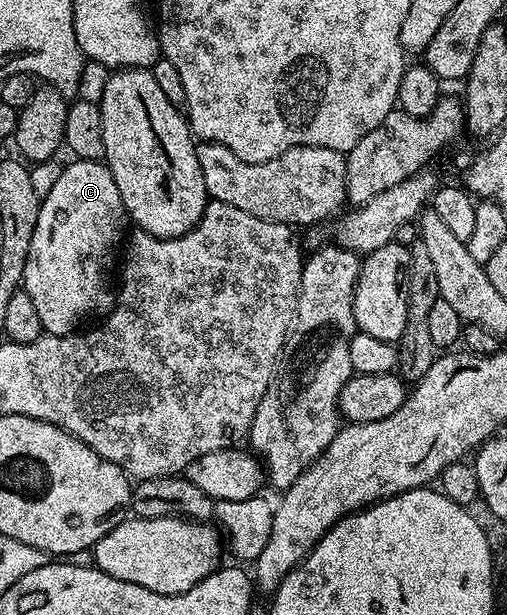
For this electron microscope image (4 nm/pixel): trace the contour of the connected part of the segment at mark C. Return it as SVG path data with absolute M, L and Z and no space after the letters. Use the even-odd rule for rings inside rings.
M73 159L71 163L57 174L48 193L43 193L38 210L38 226L34 226L34 239L30 241L30 258L26 258L22 285L23 291L30 294L45 333L49 336L71 336L92 311L99 314L112 311L114 273L118 268L118 253L126 240L122 194L118 194L118 182L114 182L114 174L110 174L107 164L98 160L78 159Z

